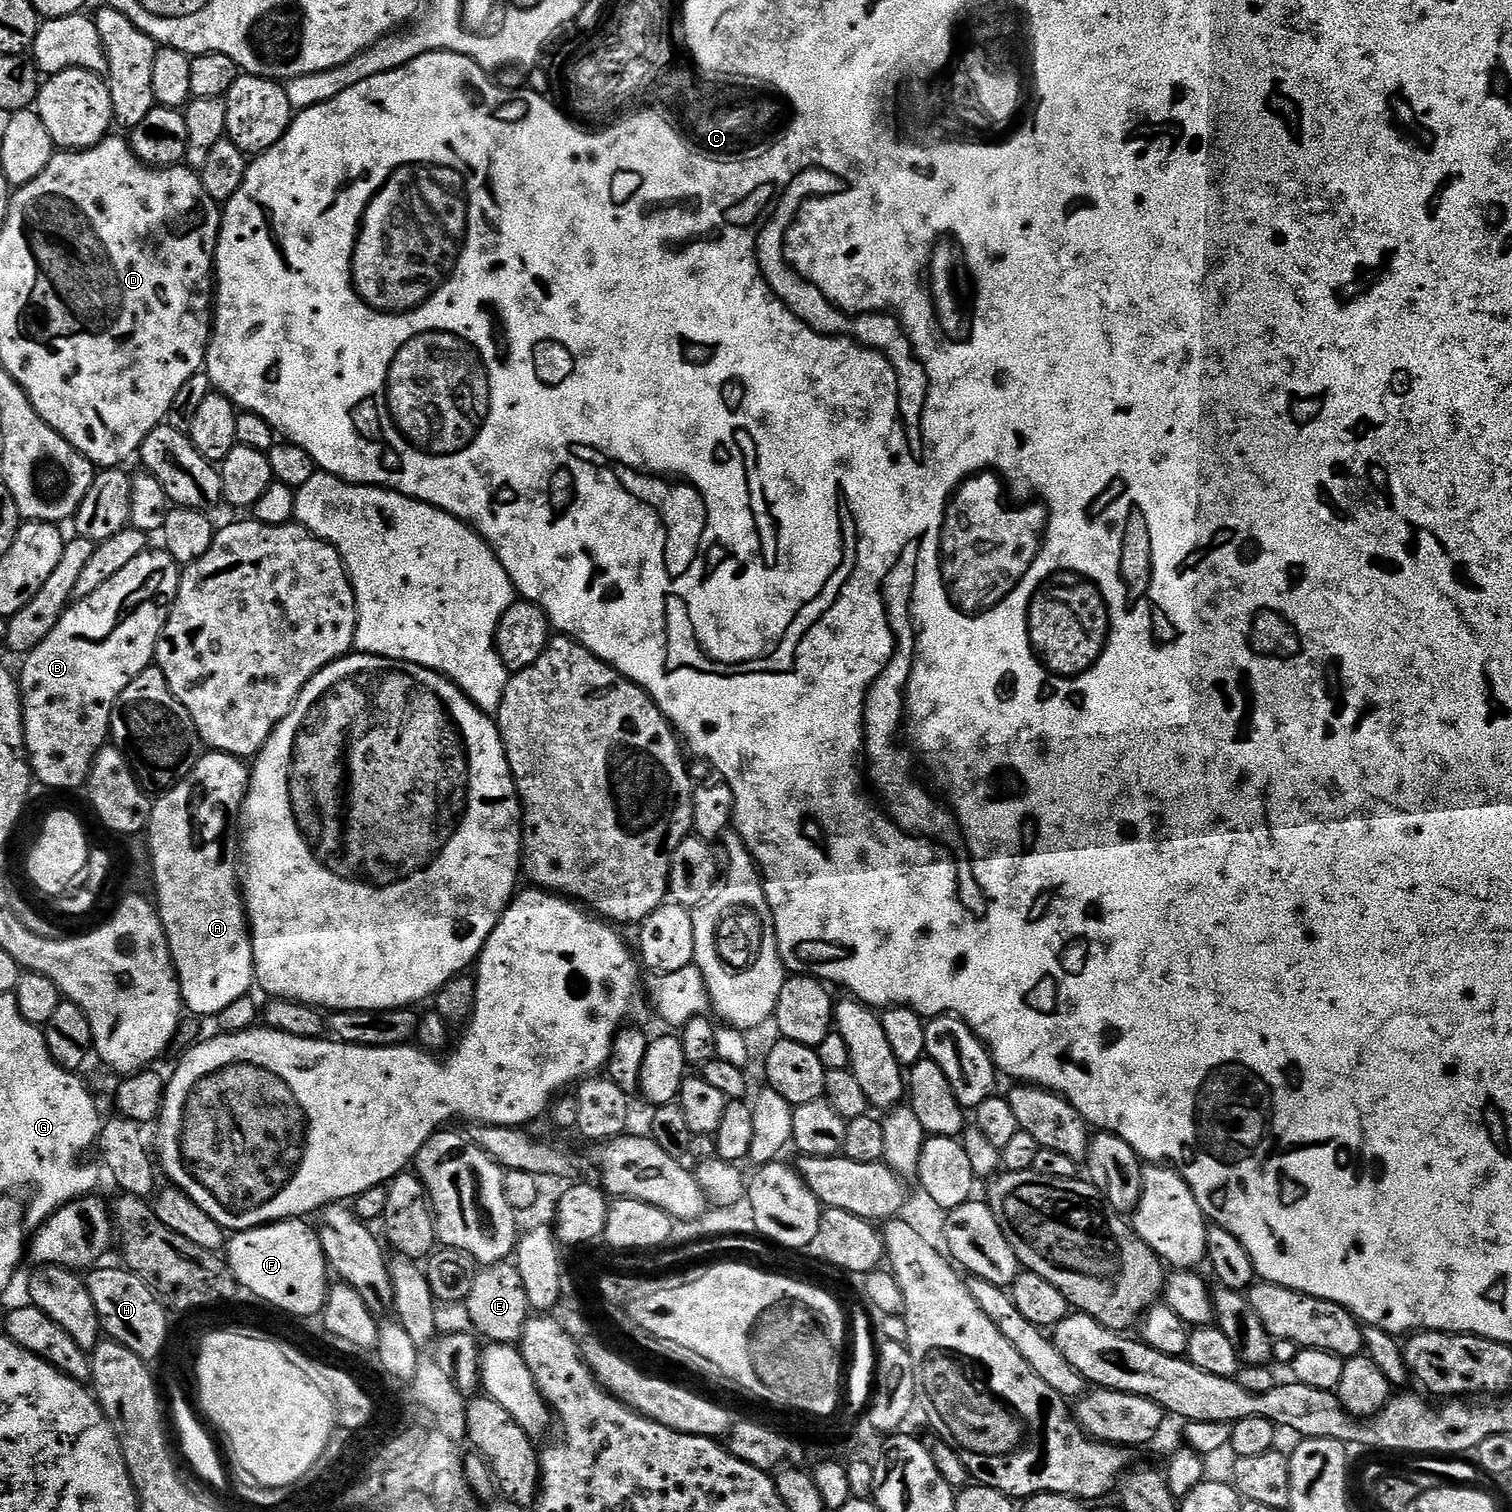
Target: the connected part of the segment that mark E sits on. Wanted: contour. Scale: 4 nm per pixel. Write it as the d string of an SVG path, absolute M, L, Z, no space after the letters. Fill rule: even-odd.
M504 1261L487 1265L477 1271L474 1286L465 1300L473 1331L486 1338L485 1341L495 1344L519 1343L524 1327L530 1316L528 1299L522 1286L521 1275L513 1263Z

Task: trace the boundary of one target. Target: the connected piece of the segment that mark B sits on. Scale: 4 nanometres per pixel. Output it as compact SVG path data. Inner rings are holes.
M149 550L138 554L110 582L102 582L94 594L69 603L54 630L23 657L24 669L18 672L18 683L24 708L24 747L28 749L28 765L39 783L41 780L48 788L83 789L87 785L92 759L109 743L110 718L118 694L153 663L156 643L176 600L181 575L181 565L168 552Z

